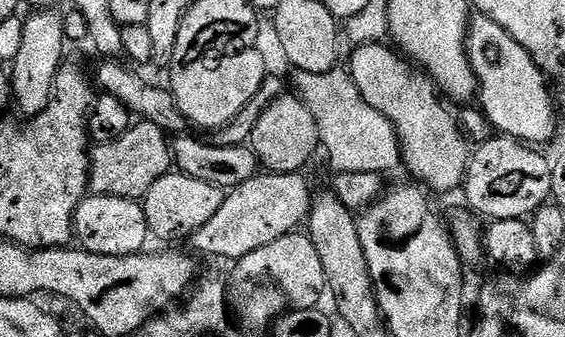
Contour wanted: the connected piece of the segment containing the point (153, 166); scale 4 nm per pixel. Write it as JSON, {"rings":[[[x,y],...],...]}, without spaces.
{"rings":[[[132,122],[131,127],[117,141],[98,144],[89,155],[89,187],[96,195],[113,195],[142,200],[147,190],[173,167],[173,147],[168,132],[156,123]]]}

